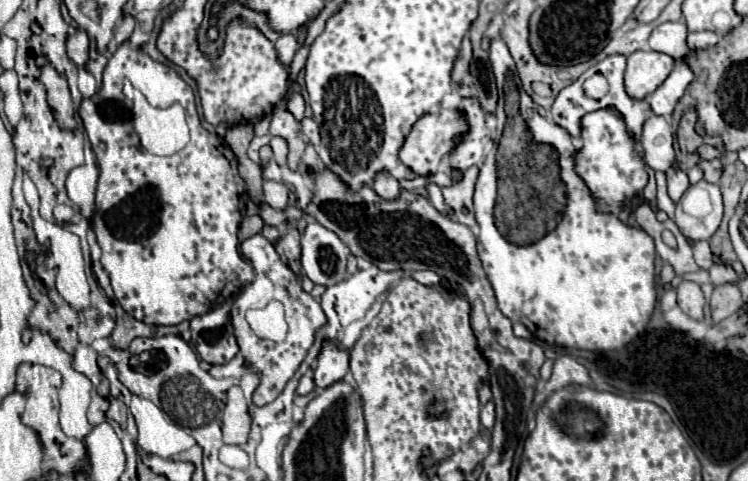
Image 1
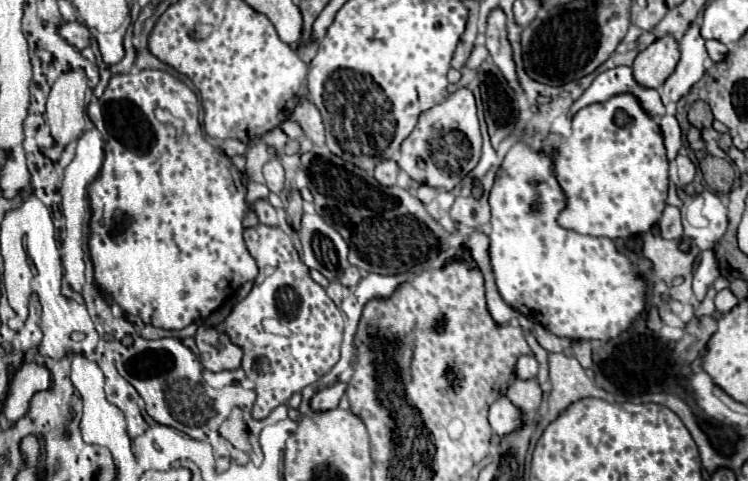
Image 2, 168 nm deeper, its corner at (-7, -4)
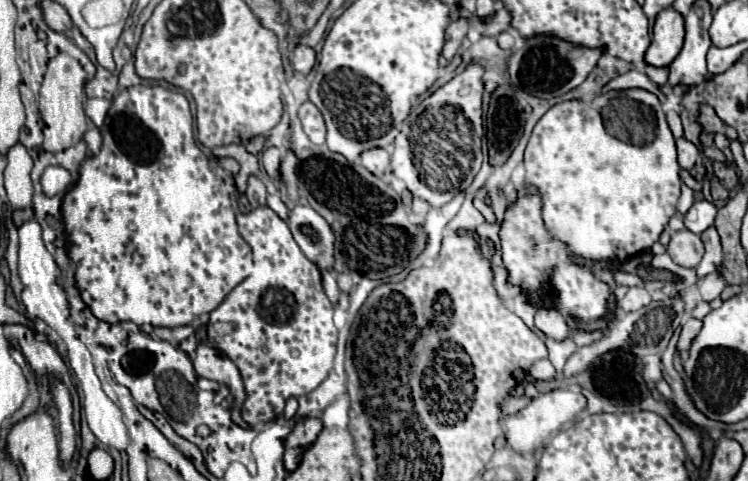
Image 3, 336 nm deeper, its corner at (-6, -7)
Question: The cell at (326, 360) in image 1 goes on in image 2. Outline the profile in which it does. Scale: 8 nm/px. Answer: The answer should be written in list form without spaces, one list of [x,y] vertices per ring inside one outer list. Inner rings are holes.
[[[335,381],[335,383],[327,385],[325,389],[321,389],[321,391],[317,391],[317,393],[313,395],[311,407],[313,407],[313,409],[323,409],[323,411],[325,411],[325,409],[335,409],[335,407],[339,405],[339,399],[343,397],[345,389],[347,389],[347,385],[341,383],[341,381]]]

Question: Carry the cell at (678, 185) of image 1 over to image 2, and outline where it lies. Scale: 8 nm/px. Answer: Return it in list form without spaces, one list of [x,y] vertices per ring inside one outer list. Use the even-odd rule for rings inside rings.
[[[679,155],[679,157],[675,159],[675,163],[677,163],[677,173],[679,173],[679,181],[681,181],[681,185],[689,185],[689,183],[693,183],[693,177],[696,175],[697,167],[689,161],[689,157]]]

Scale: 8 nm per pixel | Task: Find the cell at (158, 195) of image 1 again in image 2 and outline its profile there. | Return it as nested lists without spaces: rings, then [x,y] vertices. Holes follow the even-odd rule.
[[[143,69],[139,73],[115,73],[105,89],[105,93],[99,99],[91,99],[89,107],[87,107],[87,115],[93,121],[93,125],[99,129],[99,133],[103,135],[103,151],[105,151],[105,161],[103,161],[103,169],[99,173],[99,179],[95,179],[95,183],[91,185],[91,241],[89,241],[89,251],[91,251],[91,259],[95,265],[95,281],[97,285],[107,291],[125,313],[137,315],[143,319],[143,323],[153,325],[153,327],[161,327],[161,329],[183,329],[191,323],[201,325],[215,309],[219,309],[227,299],[231,299],[235,295],[235,291],[247,283],[253,281],[257,271],[257,263],[255,259],[249,255],[245,241],[243,241],[243,217],[249,209],[245,195],[247,195],[247,187],[245,187],[245,177],[243,173],[231,163],[231,159],[215,145],[211,145],[205,135],[203,129],[199,125],[199,101],[197,95],[177,77],[169,75],[167,71],[157,71],[157,69]],[[159,105],[163,109],[167,109],[173,117],[181,117],[185,121],[185,129],[183,129],[183,137],[177,143],[175,141],[175,129],[171,127],[163,127],[159,125],[159,121],[153,117],[153,107]]]

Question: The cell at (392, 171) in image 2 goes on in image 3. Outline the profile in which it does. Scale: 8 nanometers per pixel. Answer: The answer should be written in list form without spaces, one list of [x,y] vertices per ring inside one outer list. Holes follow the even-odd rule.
[[[374,148],[374,150],[364,150],[360,154],[360,162],[364,168],[368,168],[372,174],[382,176],[384,170],[390,164],[390,154],[386,152],[386,148]]]

